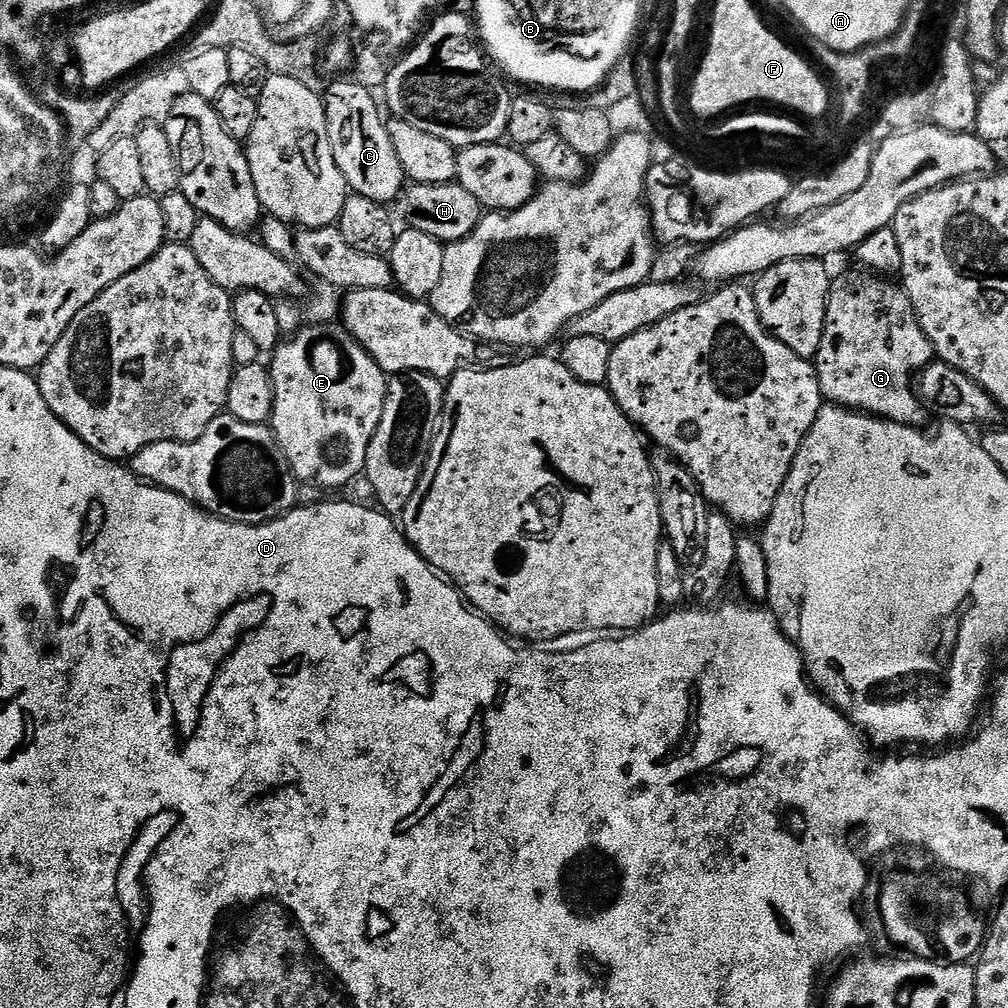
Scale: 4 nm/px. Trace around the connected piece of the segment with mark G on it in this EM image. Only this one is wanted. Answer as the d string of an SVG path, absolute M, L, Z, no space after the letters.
M871 270L859 271L848 272L837 280L835 277L828 289L822 346L814 358L823 399L842 408L878 416L882 420L913 426L923 425L925 405L914 391L914 377L927 364L933 363L930 338L926 338L910 298L899 283L891 284L888 281L891 279Z

